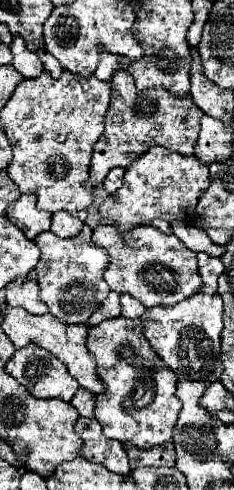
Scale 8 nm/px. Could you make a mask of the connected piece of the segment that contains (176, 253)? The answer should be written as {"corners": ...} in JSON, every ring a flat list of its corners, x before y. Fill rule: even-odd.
{"corners":[[99,225,93,231,93,243,109,253,109,267,105,269,105,281,111,291,129,293,139,299,147,309,155,305,175,305,201,287,201,277,197,273,197,255,175,237,165,235,155,227,133,227,131,233,121,233,119,229]]}

